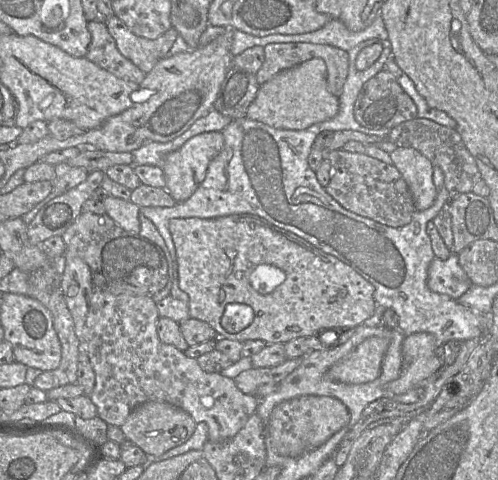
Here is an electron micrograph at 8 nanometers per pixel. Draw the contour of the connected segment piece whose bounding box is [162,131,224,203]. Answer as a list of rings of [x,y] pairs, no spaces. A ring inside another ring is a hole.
[[[204,132],[165,157],[162,166],[165,189],[177,203],[187,200],[196,191],[206,176],[209,163],[223,145],[222,132]]]

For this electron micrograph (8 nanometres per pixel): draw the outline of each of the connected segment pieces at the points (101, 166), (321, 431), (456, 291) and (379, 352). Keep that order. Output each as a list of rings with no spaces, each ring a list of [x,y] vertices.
[[[84,148],[77,156],[68,159],[66,163],[74,167],[82,167],[89,173],[95,170],[105,172],[113,165],[132,165],[133,155],[131,152],[110,152]]]
[[[303,395],[277,404],[269,416],[266,432],[278,454],[297,458],[324,444],[349,421],[349,411],[340,400],[328,396]]]
[[[458,254],[446,260],[434,258],[428,268],[427,286],[435,293],[457,300],[471,287],[471,282],[459,264]]]
[[[369,337],[346,357],[335,363],[326,378],[346,384],[372,382],[381,374],[382,361],[389,347],[388,337]]]

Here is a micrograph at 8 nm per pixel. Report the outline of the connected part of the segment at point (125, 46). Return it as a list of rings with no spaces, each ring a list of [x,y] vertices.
[[[115,15],[103,19],[110,34],[116,41],[119,52],[146,74],[169,54],[179,35],[178,31],[171,27],[158,38],[148,39],[134,34]]]

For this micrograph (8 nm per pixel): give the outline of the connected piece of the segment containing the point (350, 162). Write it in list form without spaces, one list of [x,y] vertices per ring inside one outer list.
[[[344,149],[328,151],[325,157],[332,166],[331,179],[325,190],[343,208],[392,228],[410,223],[416,211],[414,200],[406,181],[393,164]]]

